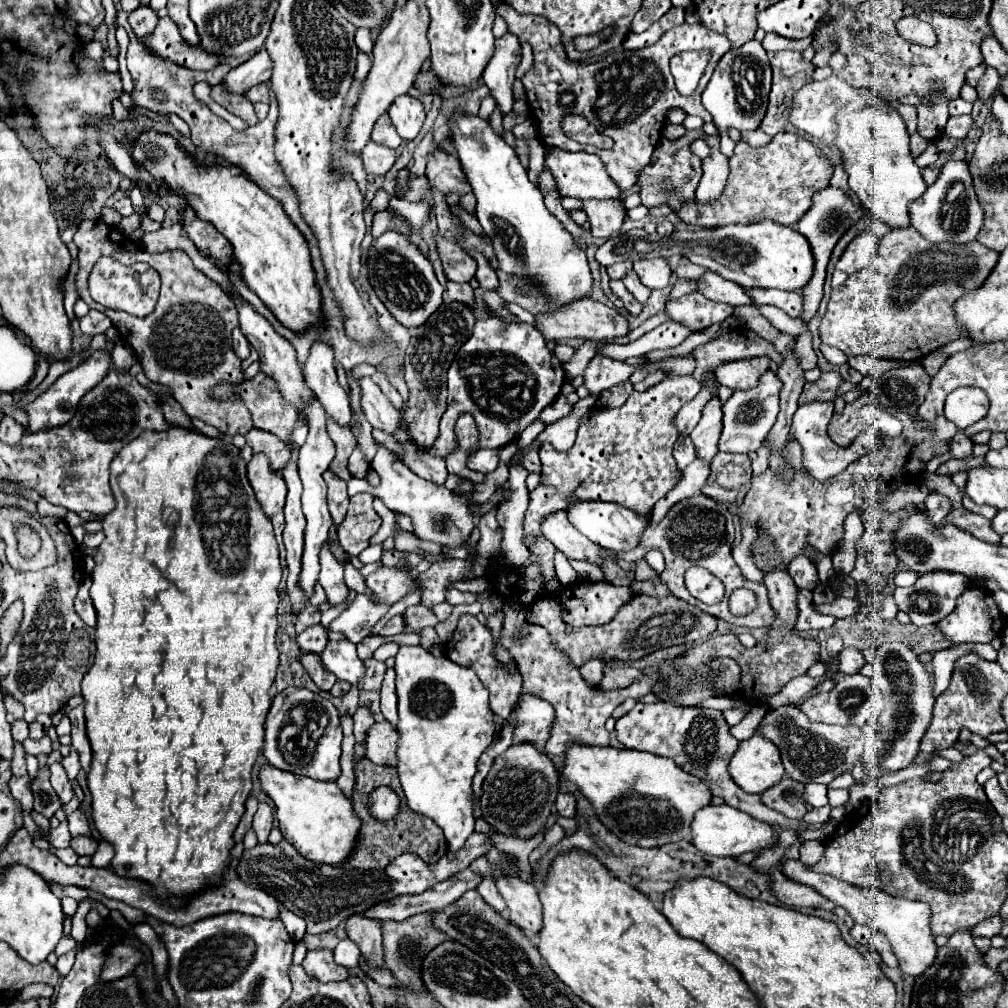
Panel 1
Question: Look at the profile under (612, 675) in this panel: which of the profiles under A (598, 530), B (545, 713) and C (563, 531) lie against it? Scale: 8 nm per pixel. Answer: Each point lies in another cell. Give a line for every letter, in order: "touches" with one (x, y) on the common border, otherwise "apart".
A: apart
B: apart
C: apart

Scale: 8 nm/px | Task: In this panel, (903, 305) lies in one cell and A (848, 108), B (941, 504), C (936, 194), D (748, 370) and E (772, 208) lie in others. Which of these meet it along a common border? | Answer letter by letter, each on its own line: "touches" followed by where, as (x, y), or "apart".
A: touches (900, 227)
B: apart
C: touches (940, 241)
D: apart
E: apart

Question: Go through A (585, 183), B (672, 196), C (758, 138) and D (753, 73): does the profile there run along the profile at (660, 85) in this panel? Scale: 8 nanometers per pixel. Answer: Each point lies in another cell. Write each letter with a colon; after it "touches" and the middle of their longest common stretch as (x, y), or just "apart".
A: touches (592, 154)
B: touches (650, 160)
C: apart
D: touches (707, 84)

